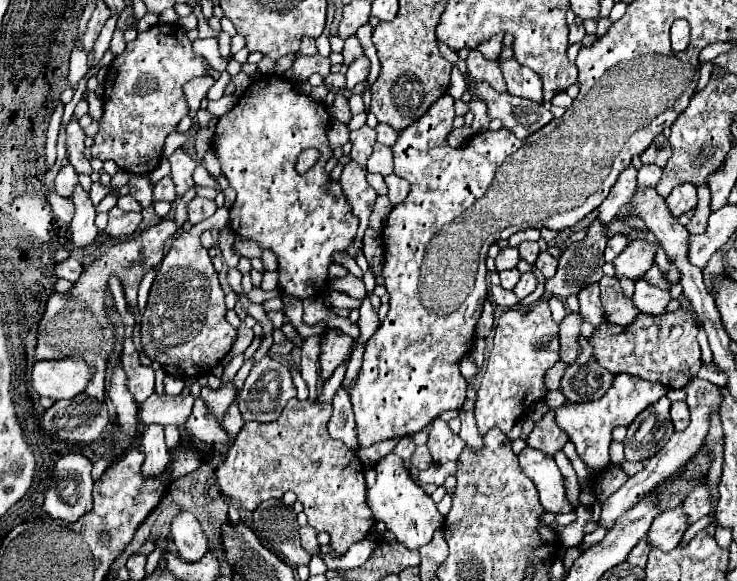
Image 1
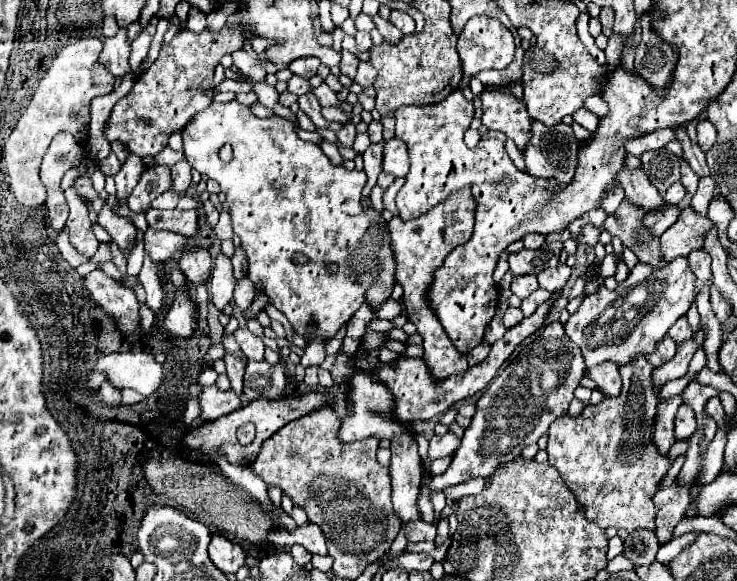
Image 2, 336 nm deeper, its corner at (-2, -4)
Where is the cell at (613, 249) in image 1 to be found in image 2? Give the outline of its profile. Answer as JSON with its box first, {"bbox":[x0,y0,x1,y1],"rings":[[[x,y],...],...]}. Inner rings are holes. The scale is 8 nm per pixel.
{"bbox":[643,205,679,237],"rings":[[[667,205],[667,211],[661,211],[661,215],[645,215],[643,227],[653,237],[659,237],[659,235],[663,235],[663,231],[667,231],[675,223],[677,217],[679,217],[679,209],[673,205]]]}

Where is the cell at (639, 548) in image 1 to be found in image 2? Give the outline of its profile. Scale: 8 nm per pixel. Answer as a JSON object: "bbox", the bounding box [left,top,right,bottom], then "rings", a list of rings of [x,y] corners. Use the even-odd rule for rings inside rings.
{"bbox":[655,485,691,545],"rings":[[[675,485],[655,493],[655,535],[661,545],[669,543],[673,537],[673,527],[681,521],[689,507],[691,497],[685,491],[675,491]]]}

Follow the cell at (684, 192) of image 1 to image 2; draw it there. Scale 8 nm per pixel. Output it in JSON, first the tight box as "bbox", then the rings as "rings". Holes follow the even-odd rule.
{"bbox":[681,161,699,195],"rings":[[[683,161],[683,163],[681,163],[681,183],[683,183],[683,187],[687,189],[687,193],[689,193],[689,195],[693,195],[693,193],[697,191],[699,177],[691,171],[691,167],[689,167],[689,163],[687,163],[687,161]]]}

